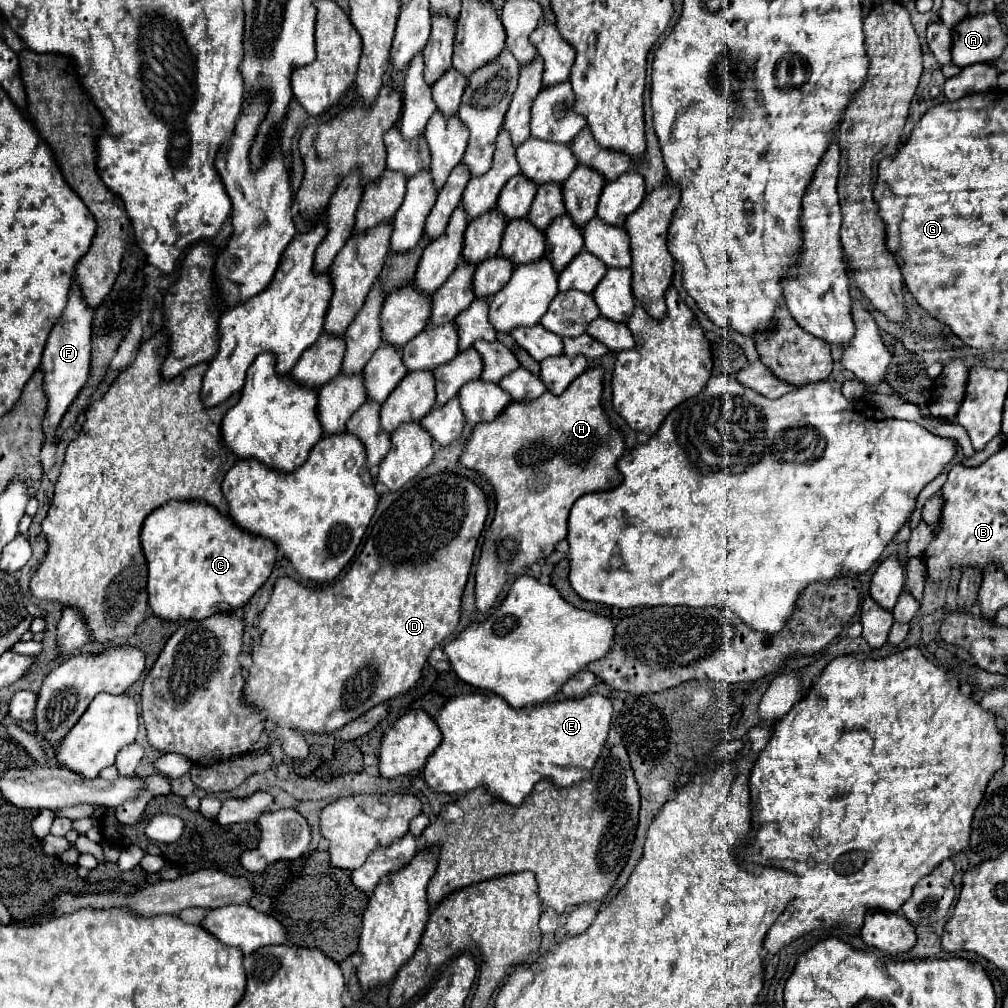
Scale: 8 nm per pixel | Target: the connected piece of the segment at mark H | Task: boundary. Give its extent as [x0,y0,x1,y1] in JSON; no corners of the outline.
[459,369,625,613]

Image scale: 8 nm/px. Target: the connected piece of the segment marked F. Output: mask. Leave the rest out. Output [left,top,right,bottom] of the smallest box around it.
[41,285,93,445]

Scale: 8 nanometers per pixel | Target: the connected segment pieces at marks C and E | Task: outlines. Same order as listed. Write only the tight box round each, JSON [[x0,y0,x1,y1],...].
[[141,503,277,621],[423,693,613,807]]

